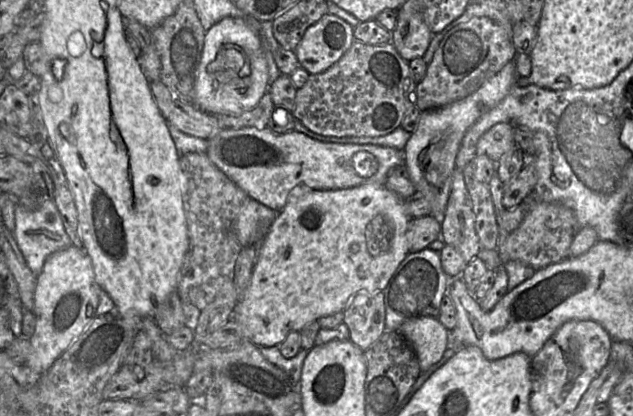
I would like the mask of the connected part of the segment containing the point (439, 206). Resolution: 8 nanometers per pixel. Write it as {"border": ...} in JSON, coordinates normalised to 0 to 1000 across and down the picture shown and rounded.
{"border":[[[806,147],[787,175],[765,197],[754,219],[736,236],[698,257],[667,267],[660,303],[637,361],[637,389],[659,459],[665,459],[678,483],[681,493],[681,519],[694,536],[698,538],[701,529],[712,459],[714,428],[720,406],[719,387],[733,325],[758,281],[784,257],[806,224],[809,212],[817,202],[817,192],[818,178],[814,149]]]}

